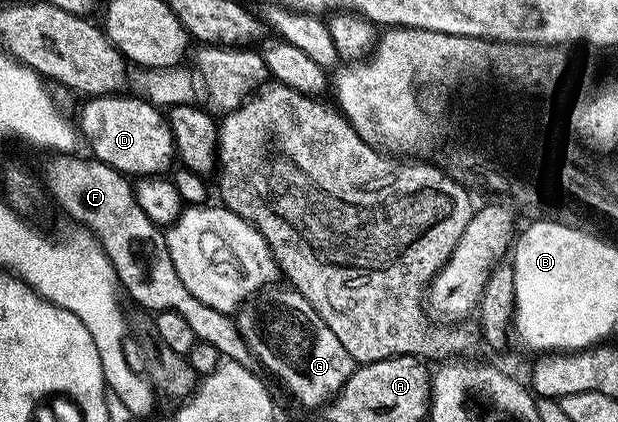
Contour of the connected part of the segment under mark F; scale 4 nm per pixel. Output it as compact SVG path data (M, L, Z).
M73 153L54 154L45 167L44 186L52 202L57 202L74 219L74 224L88 228L97 236L100 250L111 261L124 294L128 298L130 295L150 313L174 311L181 314L191 324L198 341L215 345L226 360L252 368L255 360L239 333L236 318L219 309L211 309L211 305L203 305L203 301L191 297L187 285L179 281L179 273L175 273L175 265L171 265L171 253L167 253L162 228L139 209L139 201L133 195L134 184L111 165L92 157L77 157Z

